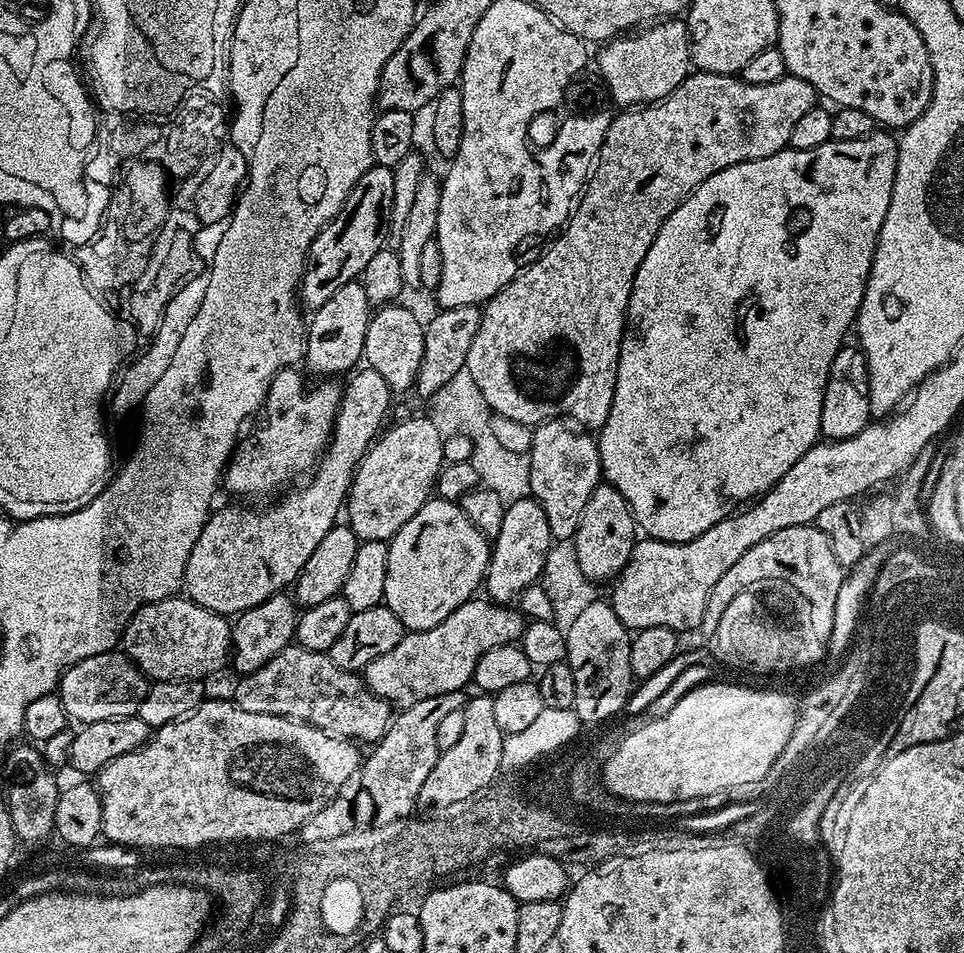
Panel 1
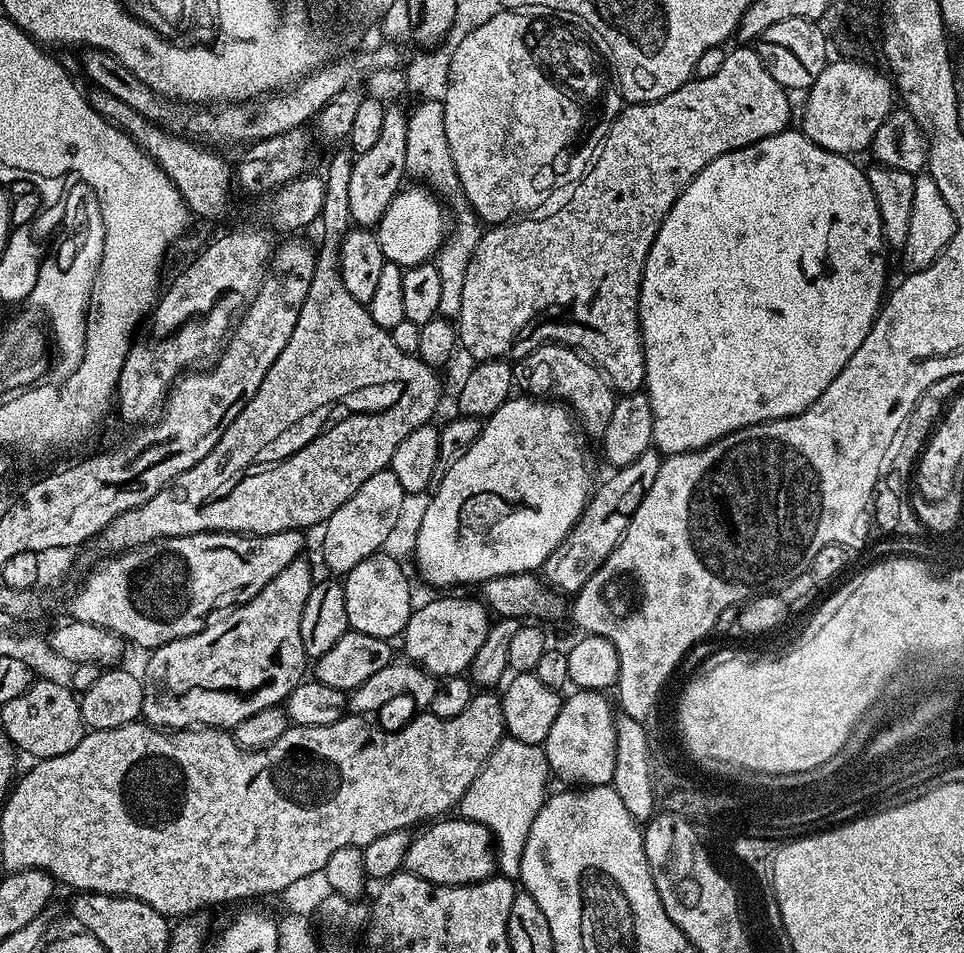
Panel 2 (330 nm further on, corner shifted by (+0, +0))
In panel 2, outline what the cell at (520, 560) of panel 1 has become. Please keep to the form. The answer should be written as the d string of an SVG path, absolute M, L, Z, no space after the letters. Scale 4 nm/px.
M444 594L441 600L428 600L417 607L402 633L404 652L409 661L419 664L431 676L443 678L467 673L490 625L490 613L479 599L459 600L456 594Z

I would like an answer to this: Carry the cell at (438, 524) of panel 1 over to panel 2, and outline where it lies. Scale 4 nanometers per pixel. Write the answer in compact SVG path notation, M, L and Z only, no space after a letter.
M520 394L515 398L509 398L502 406L499 406L492 416L483 421L478 438L474 438L470 450L466 454L462 454L462 458L458 458L458 462L454 462L454 466L443 469L442 475L431 493L432 501L425 506L424 513L420 516L420 529L416 532L416 568L420 571L421 578L436 588L444 588L440 590L452 590L455 589L452 588L455 584L480 586L490 578L518 574L519 572L535 573L540 570L546 562L546 558L550 557L551 552L570 534L571 528L578 522L579 516L594 491L594 481L592 482L592 472L588 469L588 456L584 453L583 439L585 440L585 437L574 419L573 413L559 402Z

